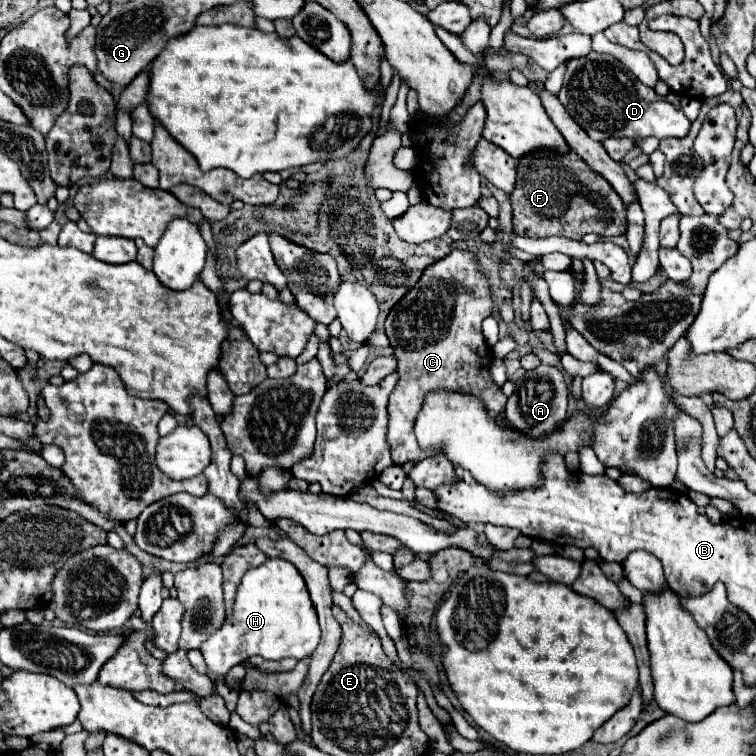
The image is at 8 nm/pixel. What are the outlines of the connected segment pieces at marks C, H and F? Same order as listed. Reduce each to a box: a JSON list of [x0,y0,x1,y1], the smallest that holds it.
[[386,249,506,465],[200,559,320,675],[510,151,626,239]]

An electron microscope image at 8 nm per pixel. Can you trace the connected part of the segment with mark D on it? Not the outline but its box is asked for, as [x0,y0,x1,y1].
[558,51,690,141]

